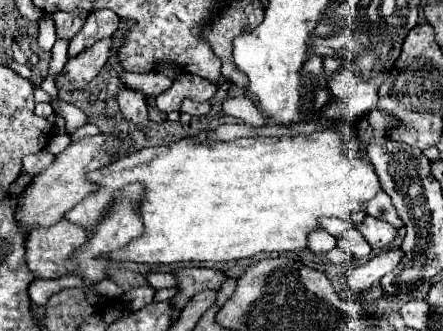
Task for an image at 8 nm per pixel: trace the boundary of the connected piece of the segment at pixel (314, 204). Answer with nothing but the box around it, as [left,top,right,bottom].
[64,125,382,265]

